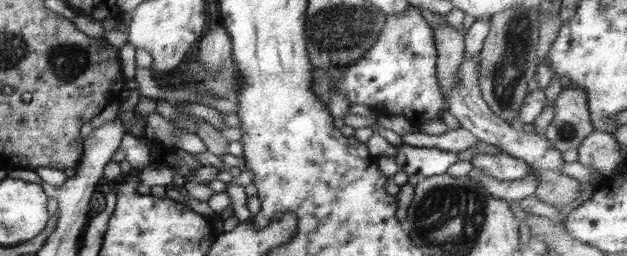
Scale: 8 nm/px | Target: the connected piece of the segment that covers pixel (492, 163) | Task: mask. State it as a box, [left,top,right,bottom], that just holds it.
[470,152,533,181]

